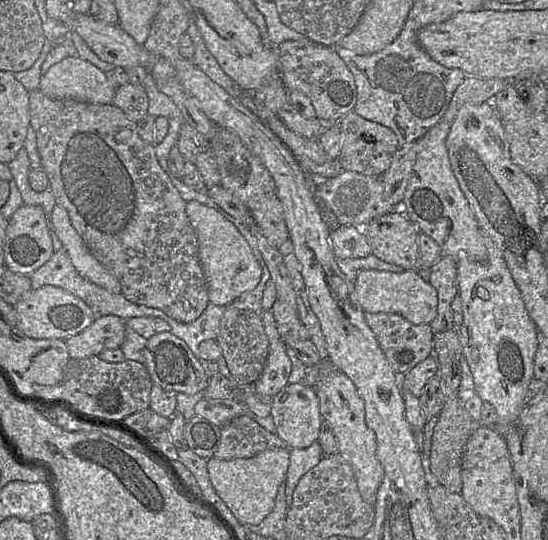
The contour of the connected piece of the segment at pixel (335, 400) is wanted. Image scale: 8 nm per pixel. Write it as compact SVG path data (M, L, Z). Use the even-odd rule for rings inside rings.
M335 370L314 388L319 400L320 413L335 435L338 453L350 463L357 480L358 491L365 503L374 507L378 488L384 477L382 464L377 458L376 435L365 422L365 405L352 380Z

